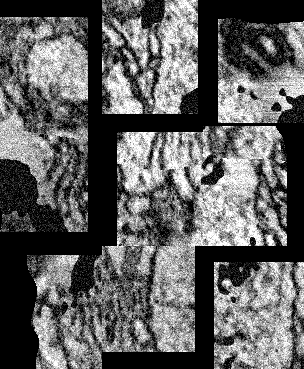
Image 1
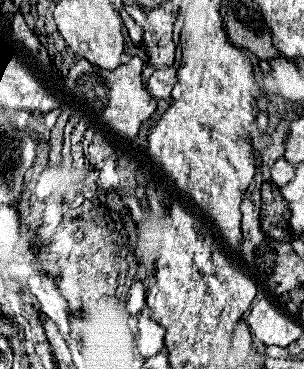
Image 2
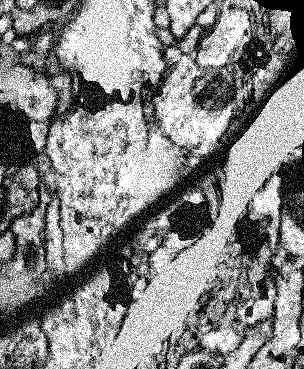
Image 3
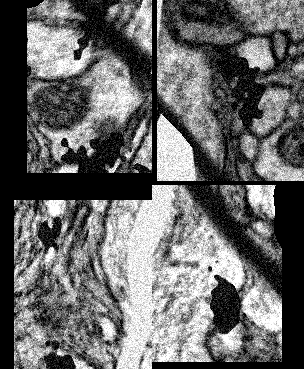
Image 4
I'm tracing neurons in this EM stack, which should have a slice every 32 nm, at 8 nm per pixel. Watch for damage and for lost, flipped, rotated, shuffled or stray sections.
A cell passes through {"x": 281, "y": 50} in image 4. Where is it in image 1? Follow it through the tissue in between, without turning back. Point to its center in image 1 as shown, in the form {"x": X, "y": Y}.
{"x": 260, "y": 44}

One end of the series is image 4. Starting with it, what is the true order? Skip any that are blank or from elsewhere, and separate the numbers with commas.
4, 2, 1, 3

